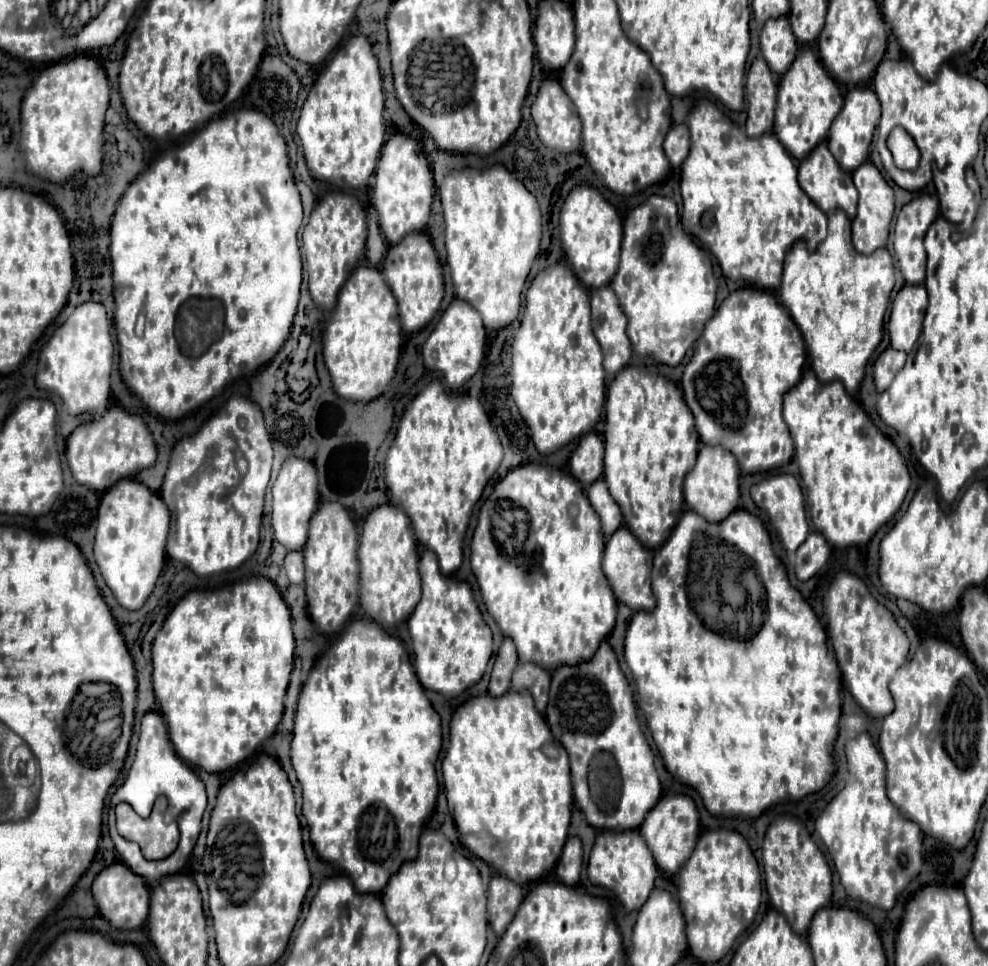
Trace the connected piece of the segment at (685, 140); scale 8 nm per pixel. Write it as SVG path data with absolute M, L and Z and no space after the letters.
M682 122L682 124L674 124L664 140L664 152L670 160L670 164L674 168L678 168L684 158L688 156L688 148L690 148L690 132L688 132L688 126Z

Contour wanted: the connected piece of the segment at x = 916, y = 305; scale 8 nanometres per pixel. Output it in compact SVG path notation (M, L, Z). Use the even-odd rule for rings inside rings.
M906 284L894 298L888 332L890 344L896 350L910 352L922 332L922 320L928 306L928 294L922 284Z

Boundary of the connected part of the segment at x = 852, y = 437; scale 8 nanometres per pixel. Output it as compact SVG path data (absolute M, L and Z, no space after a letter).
M812 370L784 396L784 420L794 438L794 460L806 486L810 522L834 548L866 546L902 506L912 484L908 466L840 382L820 382Z

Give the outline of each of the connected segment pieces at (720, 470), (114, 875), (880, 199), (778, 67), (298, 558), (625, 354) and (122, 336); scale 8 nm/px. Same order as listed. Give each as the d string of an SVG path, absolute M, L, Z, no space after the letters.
M702 446L702 450L698 452L698 460L694 468L688 472L684 484L684 498L688 510L694 510L696 514L700 514L704 520L712 524L718 524L724 518L728 518L738 508L738 500L740 500L738 476L740 476L740 468L738 462L734 460L734 454L718 446L716 448Z
M112 864L108 868L104 868L94 884L92 884L92 894L94 900L98 904L100 914L118 930L136 930L146 922L148 916L148 902L150 902L150 892L146 882L136 876L134 872L130 872L124 864Z
M870 162L862 164L862 168L858 168L858 172L854 172L852 180L854 180L854 186L860 196L858 198L858 214L852 220L852 242L860 254L872 254L874 250L884 248L888 242L890 222L892 222L892 214L894 214L894 190L884 180L880 170Z
M786 16L778 18L776 22L764 24L760 32L760 48L768 68L774 74L784 76L798 52L798 42L794 40L794 34L790 32L790 24Z
M288 552L286 556L286 576L292 584L302 584L304 580L304 558L302 552Z
M610 286L598 288L598 292L590 292L592 300L592 330L602 348L604 370L608 374L618 374L630 360L630 340L626 336L626 316L618 312L618 300L614 300L614 290Z
M238 110L224 118L210 120L190 142L164 152L148 166L124 192L116 204L116 214L110 227L110 262L114 280L114 326L120 346L120 374L124 384L144 400L154 415L165 421L175 421L208 402L240 372L252 372L264 366L282 348L288 338L302 282L302 258L298 248L298 230L302 224L302 202L288 166L286 142L276 124L258 110Z

